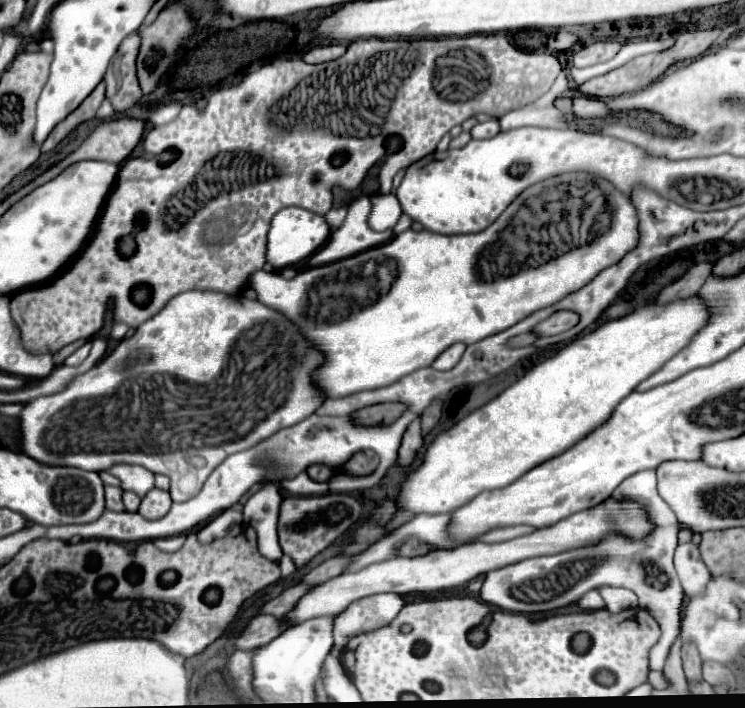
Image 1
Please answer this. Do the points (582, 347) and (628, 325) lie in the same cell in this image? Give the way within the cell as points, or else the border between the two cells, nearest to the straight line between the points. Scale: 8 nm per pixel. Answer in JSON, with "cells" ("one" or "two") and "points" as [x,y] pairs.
{"cells":"one","points":[[581,350],[599,353]]}

